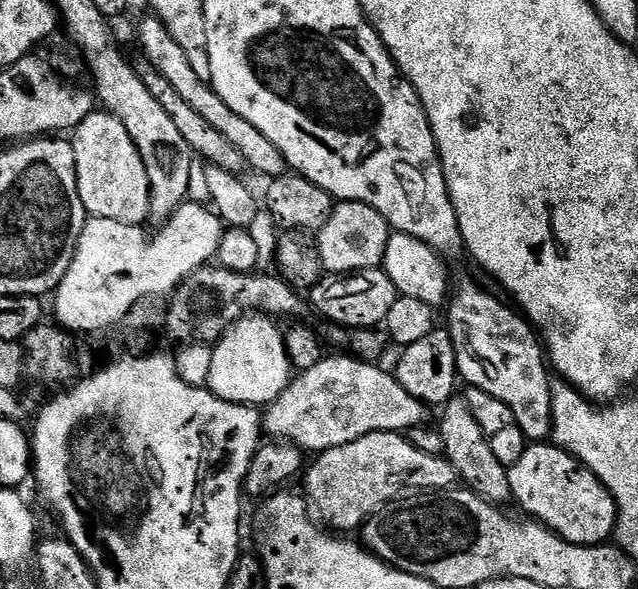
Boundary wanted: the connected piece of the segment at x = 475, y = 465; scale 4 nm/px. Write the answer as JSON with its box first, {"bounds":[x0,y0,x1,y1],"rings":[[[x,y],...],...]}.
{"bounds":[440,395,511,505],"rings":[[[455,395],[444,405],[443,412],[446,413],[442,416],[440,431],[446,447],[444,458],[454,468],[455,477],[489,504],[505,505],[505,500],[511,499],[508,469],[497,460],[496,454],[492,454],[490,438],[484,434],[484,430],[480,430],[480,422],[472,418],[465,395]]]}

